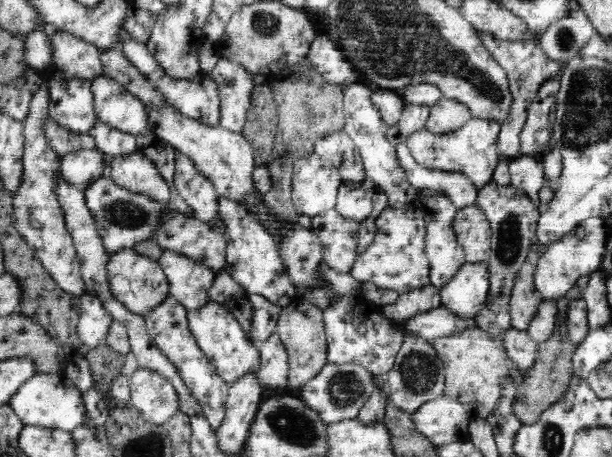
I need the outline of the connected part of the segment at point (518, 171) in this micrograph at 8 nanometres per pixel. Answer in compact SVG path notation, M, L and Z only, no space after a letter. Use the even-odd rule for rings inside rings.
M520 155L514 156L509 162L509 184L528 192L528 195L538 203L538 192L544 182L543 165L535 159Z

